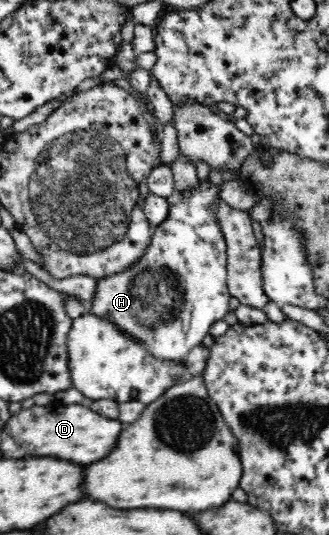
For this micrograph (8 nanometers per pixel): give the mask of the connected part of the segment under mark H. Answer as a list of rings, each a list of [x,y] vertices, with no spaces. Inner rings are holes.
[[[211,169],[209,172],[209,182],[205,185],[197,185],[195,189],[191,189],[191,193],[180,193],[179,200],[174,205],[169,205],[169,215],[163,223],[154,226],[154,234],[146,247],[144,254],[136,261],[136,263],[130,266],[127,270],[121,273],[111,274],[110,276],[97,279],[95,295],[91,305],[86,308],[86,313],[89,315],[96,315],[101,319],[105,319],[109,323],[112,323],[117,329],[120,329],[125,335],[128,335],[131,339],[135,341],[140,341],[148,353],[156,359],[164,359],[165,361],[174,361],[175,363],[184,363],[185,357],[193,347],[196,345],[201,345],[205,335],[209,335],[209,329],[215,321],[221,321],[228,314],[229,311],[229,299],[231,299],[231,294],[229,293],[227,287],[227,256],[226,256],[226,239],[224,238],[221,228],[216,222],[216,217],[214,217],[214,209],[216,208],[216,203],[220,196],[224,196],[228,193],[234,192],[234,188],[239,184],[239,174],[234,173],[234,171],[223,171],[222,169]]]

